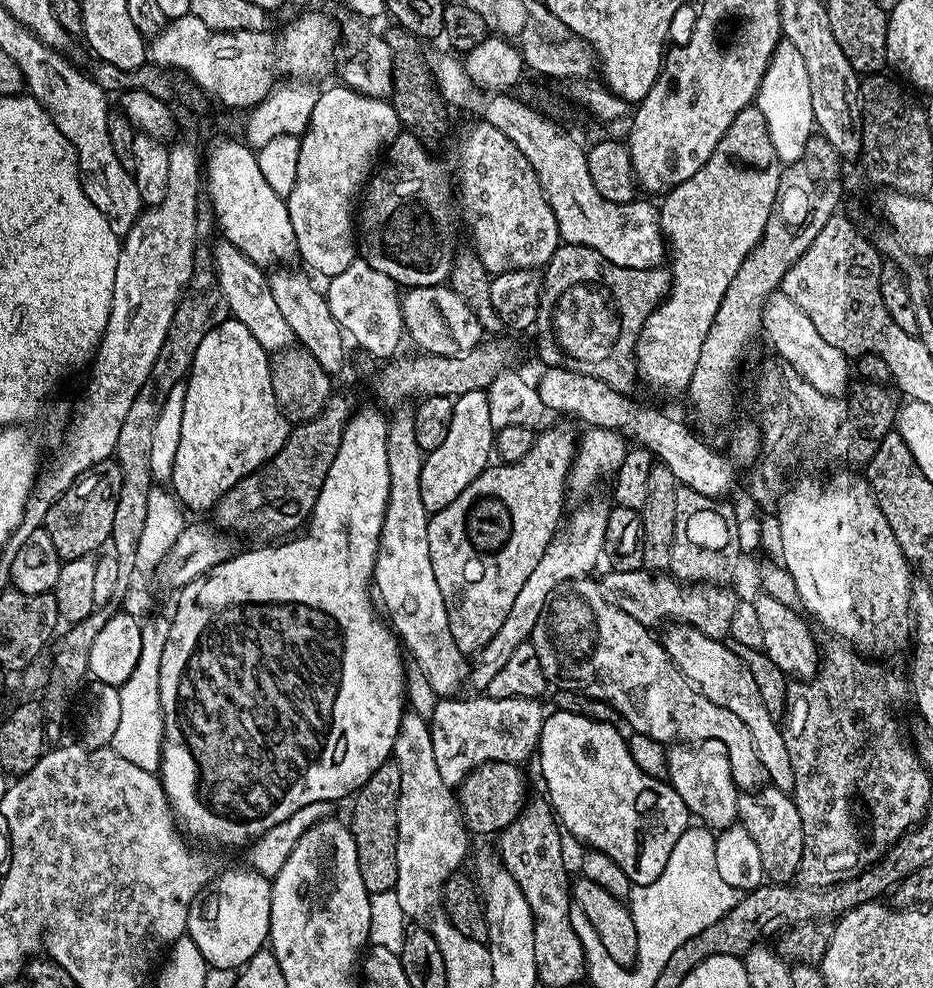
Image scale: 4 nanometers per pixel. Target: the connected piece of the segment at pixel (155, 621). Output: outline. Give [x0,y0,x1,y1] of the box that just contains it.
[111,614,171,773]

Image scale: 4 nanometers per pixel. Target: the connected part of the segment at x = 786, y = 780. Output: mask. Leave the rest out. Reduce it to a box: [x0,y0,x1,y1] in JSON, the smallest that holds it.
[662,622,792,793]

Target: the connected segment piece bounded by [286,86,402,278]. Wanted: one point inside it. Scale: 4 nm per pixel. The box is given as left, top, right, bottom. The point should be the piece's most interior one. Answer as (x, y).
(320, 206)

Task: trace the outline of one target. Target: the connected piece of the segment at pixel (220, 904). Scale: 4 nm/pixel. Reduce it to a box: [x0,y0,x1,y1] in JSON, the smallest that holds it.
[186,868,272,970]

